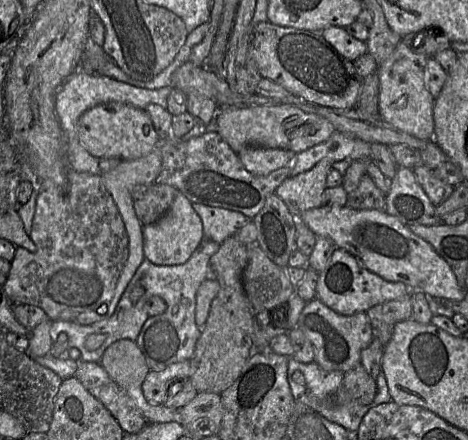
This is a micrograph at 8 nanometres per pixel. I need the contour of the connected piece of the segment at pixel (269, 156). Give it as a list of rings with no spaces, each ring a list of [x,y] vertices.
[[[249,146],[237,155],[247,171],[263,176],[288,165],[297,154],[283,149]]]

